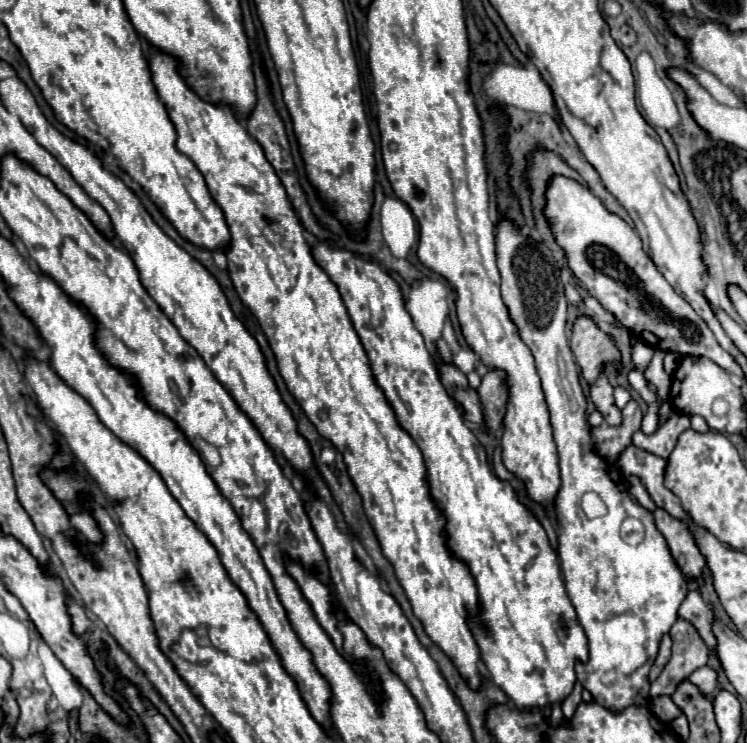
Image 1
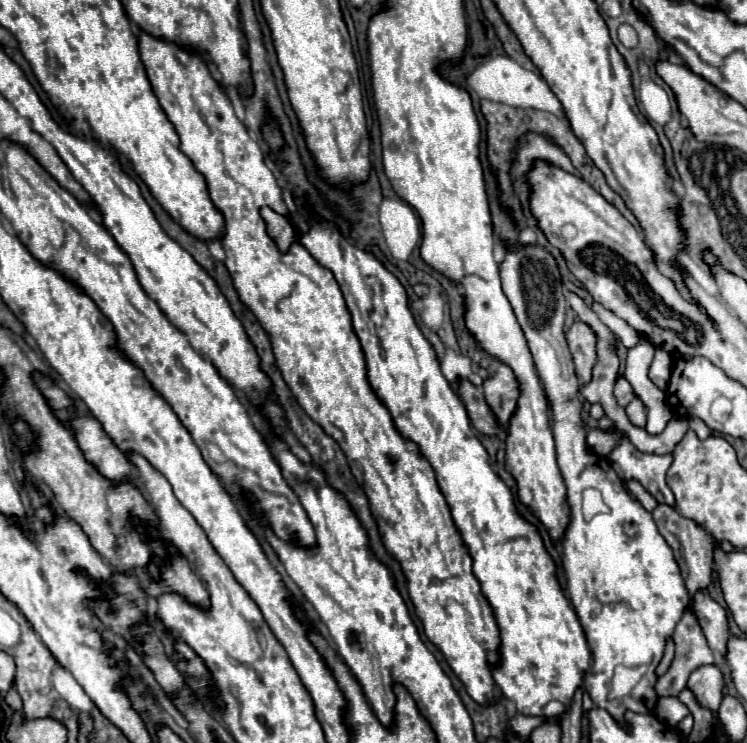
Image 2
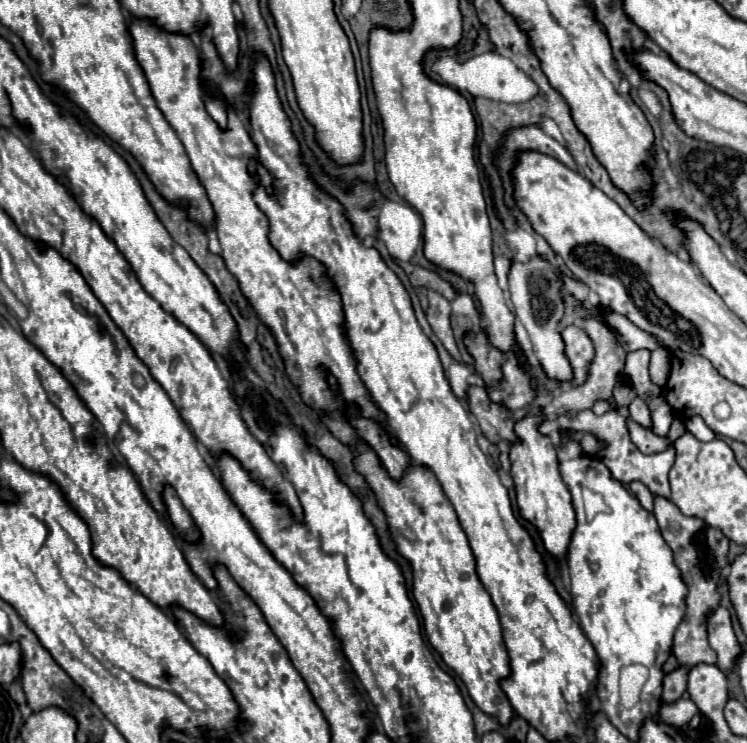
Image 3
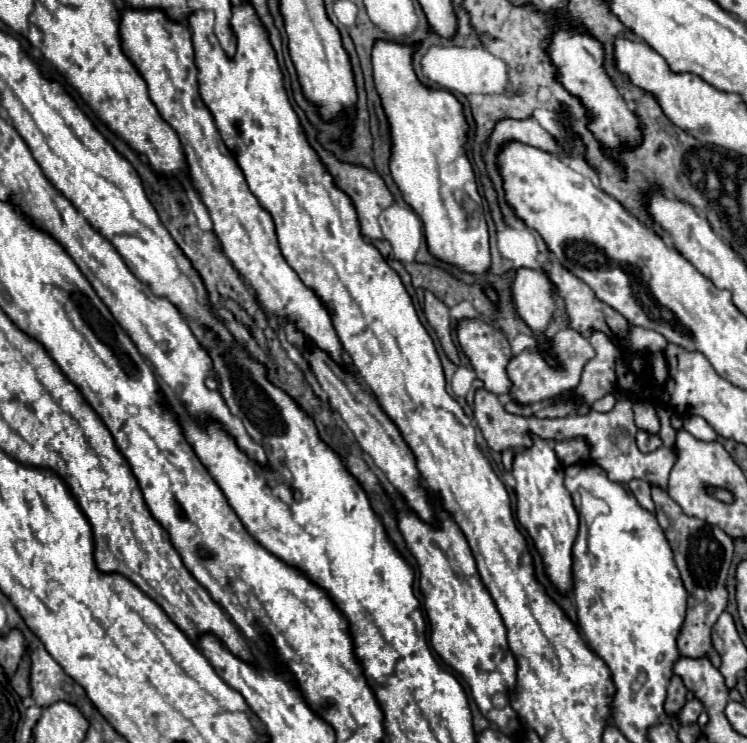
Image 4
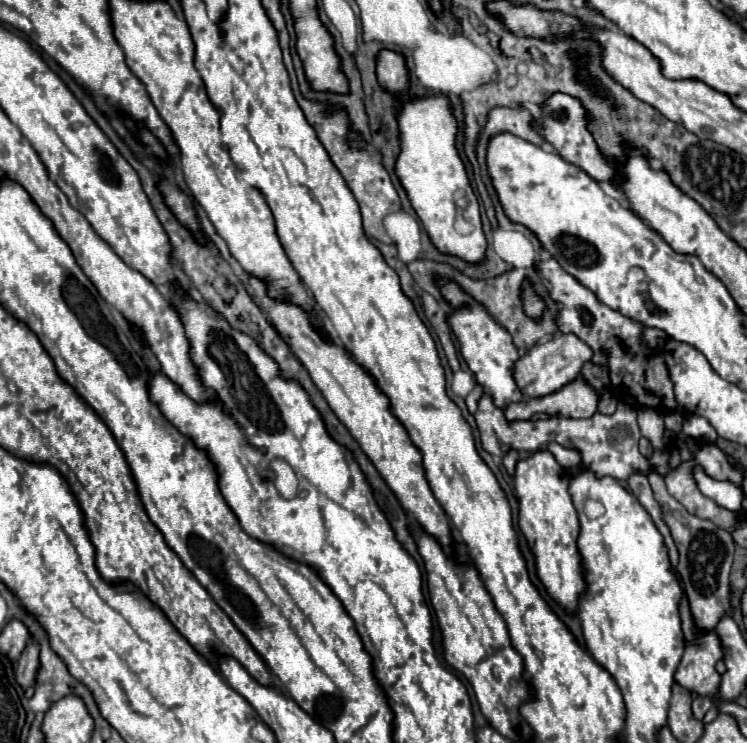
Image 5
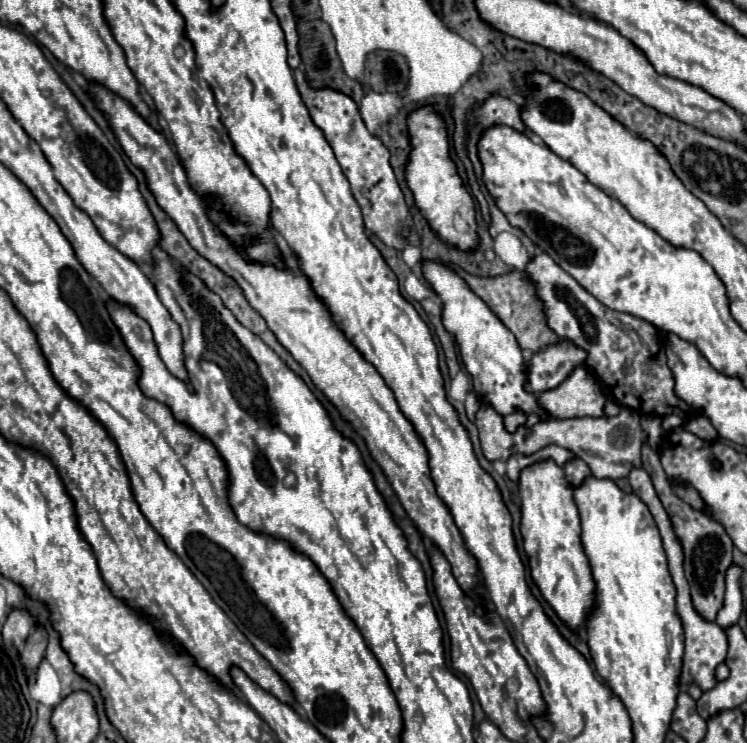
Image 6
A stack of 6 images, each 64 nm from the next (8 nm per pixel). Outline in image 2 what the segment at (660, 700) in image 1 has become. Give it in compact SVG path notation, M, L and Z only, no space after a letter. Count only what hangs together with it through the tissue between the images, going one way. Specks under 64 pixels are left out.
M666 696L666 698L658 698L654 706L654 714L658 720L664 720L668 726L676 726L684 716L688 716L688 708L678 698Z

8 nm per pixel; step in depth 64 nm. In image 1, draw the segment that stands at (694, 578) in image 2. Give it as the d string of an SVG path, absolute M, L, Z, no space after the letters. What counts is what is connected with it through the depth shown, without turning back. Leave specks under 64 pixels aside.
M662 508L654 510L654 522L656 522L656 528L662 532L662 536L666 538L670 552L672 552L676 564L680 566L680 570L686 576L700 576L706 562L704 562L704 556L700 554L692 534L688 532L686 524L672 518Z

